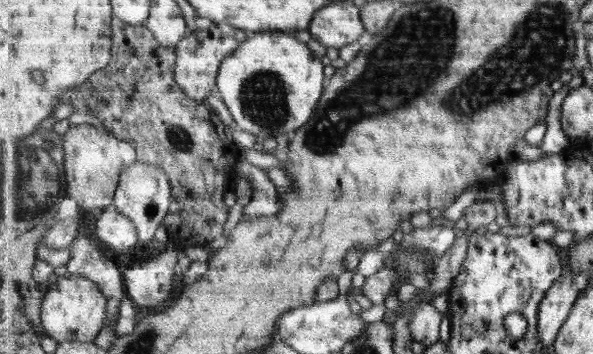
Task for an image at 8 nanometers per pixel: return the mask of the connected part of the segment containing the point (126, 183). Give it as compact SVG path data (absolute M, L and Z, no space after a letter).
M138 159L136 163L128 166L128 169L120 174L120 183L115 193L114 204L120 212L127 215L136 224L140 241L144 243L152 241L158 227L165 221L165 217L170 211L170 204L172 204L170 177L166 175L166 171L146 165L146 163L140 163L140 159Z

